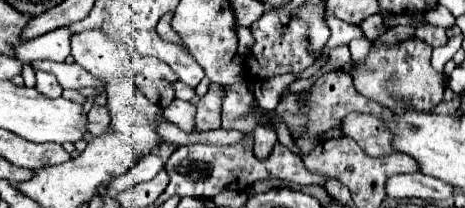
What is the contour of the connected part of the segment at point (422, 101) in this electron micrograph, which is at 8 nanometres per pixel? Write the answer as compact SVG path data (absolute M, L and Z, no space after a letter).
M410 38L396 46L372 48L368 58L360 64L354 64L350 70L354 76L354 86L362 96L376 100L394 114L404 114L408 110L432 112L432 108L436 108L444 96L444 78L430 64L432 50L434 48L420 38Z

